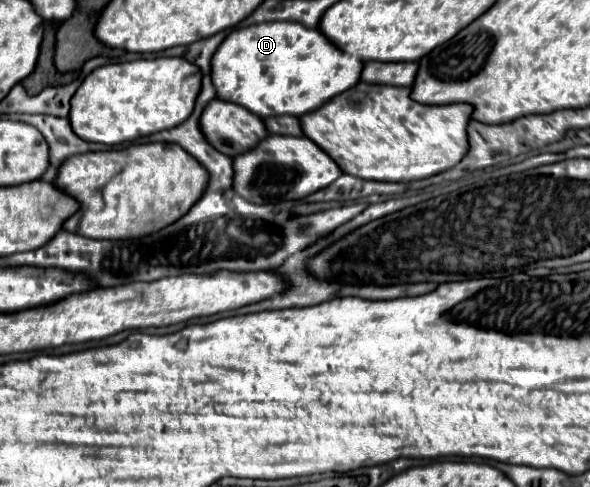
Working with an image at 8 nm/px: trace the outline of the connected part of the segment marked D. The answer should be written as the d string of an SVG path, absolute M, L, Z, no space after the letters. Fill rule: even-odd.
M272 21L272 23L234 29L222 41L212 59L212 83L216 87L218 99L238 103L260 117L272 117L272 115L300 117L354 87L360 81L362 67L364 63L358 57L340 51L318 29L308 29L302 23L292 23L292 21Z

